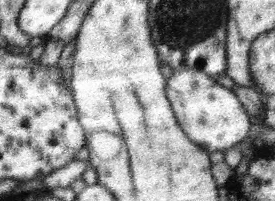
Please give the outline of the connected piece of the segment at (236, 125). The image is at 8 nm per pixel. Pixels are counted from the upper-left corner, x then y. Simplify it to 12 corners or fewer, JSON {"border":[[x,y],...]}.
{"border":[[196,69],[174,71],[168,101],[192,142],[211,153],[246,139],[237,95]]}

